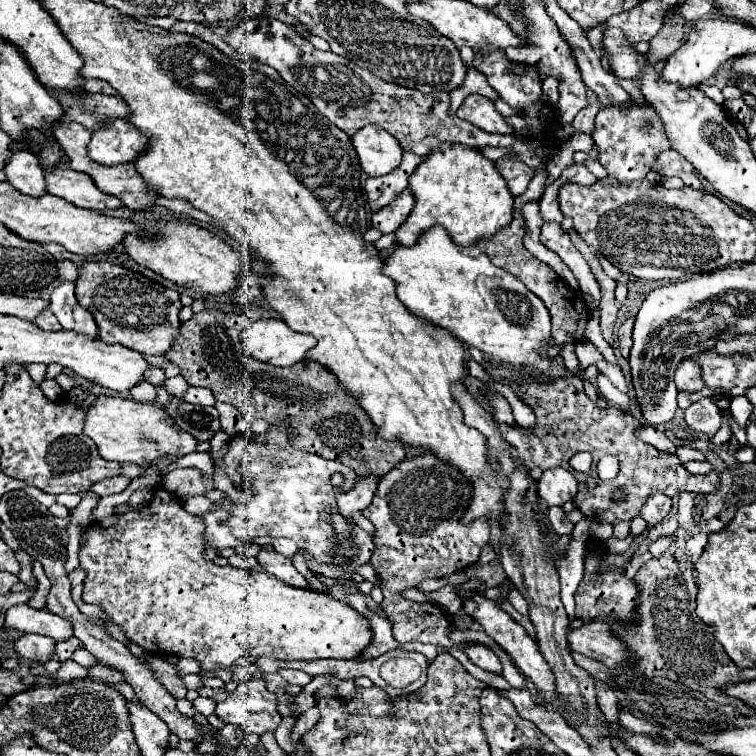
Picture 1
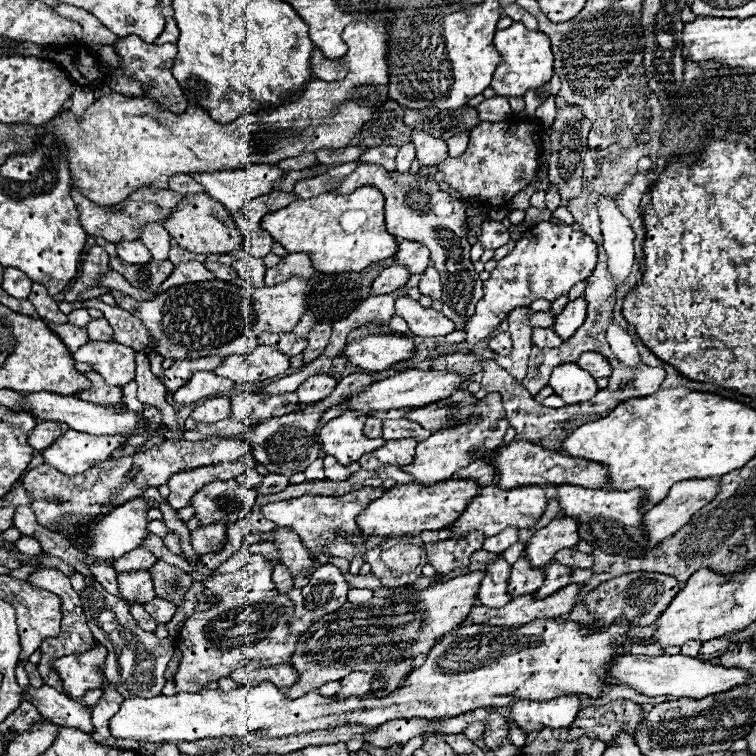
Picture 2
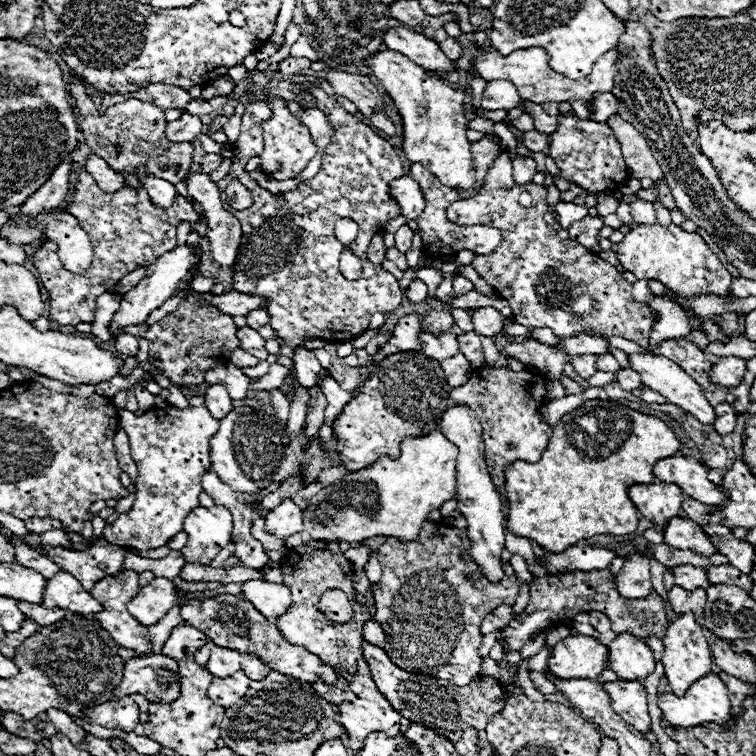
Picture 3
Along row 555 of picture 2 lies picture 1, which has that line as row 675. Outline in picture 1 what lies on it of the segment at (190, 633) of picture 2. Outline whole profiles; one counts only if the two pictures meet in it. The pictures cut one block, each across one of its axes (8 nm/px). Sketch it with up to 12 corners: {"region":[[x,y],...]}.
{"region":[[260,674],[242,680],[216,716],[256,734],[282,720]]}

